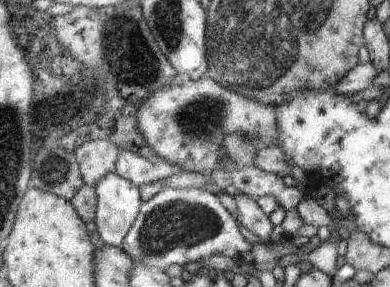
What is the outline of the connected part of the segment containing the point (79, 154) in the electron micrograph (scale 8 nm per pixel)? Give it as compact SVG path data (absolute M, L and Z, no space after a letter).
M88 140L76 148L74 156L78 160L83 185L96 187L96 182L104 178L104 174L115 172L118 148L110 140Z

